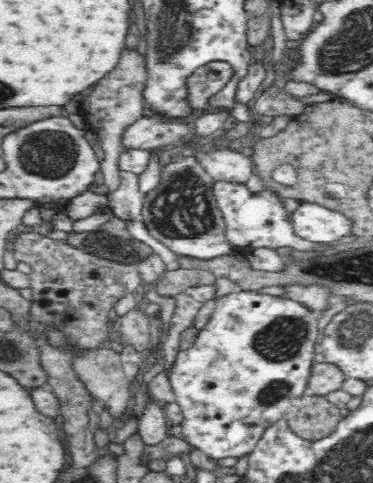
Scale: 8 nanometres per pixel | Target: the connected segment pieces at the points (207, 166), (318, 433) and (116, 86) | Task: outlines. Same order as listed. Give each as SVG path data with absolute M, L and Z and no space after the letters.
M230 148L194 154L213 182L246 184L252 174L253 159Z
M304 394L291 403L290 409L282 414L281 418L284 419L284 423L288 425L288 430L292 431L293 435L312 441L332 432L342 415L340 415L340 409L326 401L325 396Z
M124 50L116 70L108 74L104 80L100 80L92 88L90 96L82 102L80 114L83 116L86 128L96 130L97 140L104 150L104 158L99 162L99 170L106 192L114 192L120 186L119 158L120 154L128 149L123 143L123 132L144 114L144 91L147 80L147 64L144 64L144 58L140 58L140 54L136 52Z

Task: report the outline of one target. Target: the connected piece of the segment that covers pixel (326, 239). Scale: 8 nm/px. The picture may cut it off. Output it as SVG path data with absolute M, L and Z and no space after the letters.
M300 201L296 210L285 214L292 233L314 243L333 244L351 230L351 221L319 204Z

